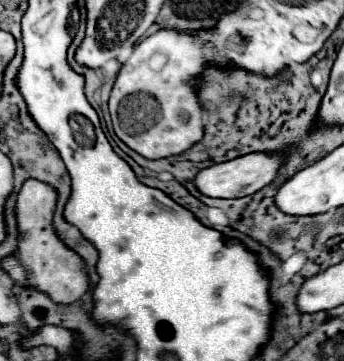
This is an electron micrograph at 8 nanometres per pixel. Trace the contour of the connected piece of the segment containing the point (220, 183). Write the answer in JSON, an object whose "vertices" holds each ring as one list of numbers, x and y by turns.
{"vertices":[[276,150,276,152,250,152,244,156,238,156,234,160,226,160,226,162,218,162,212,164,204,170,198,172,196,176,196,186,202,194,206,196,214,196,214,198,236,198,236,196,248,196,254,194,256,190,264,188,266,184,270,184,276,176,276,172,280,170,280,166,286,160,286,152]]}

